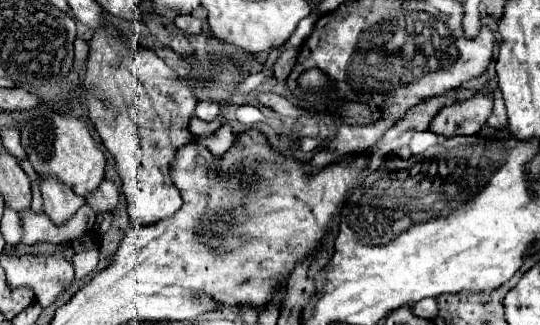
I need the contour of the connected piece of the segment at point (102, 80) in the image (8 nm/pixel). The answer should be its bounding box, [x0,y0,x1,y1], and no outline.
[85,28,195,226]

